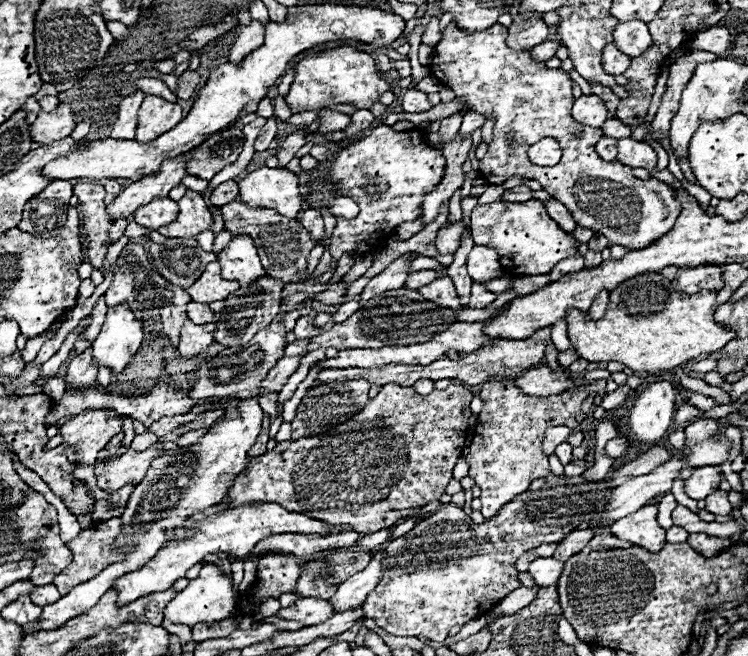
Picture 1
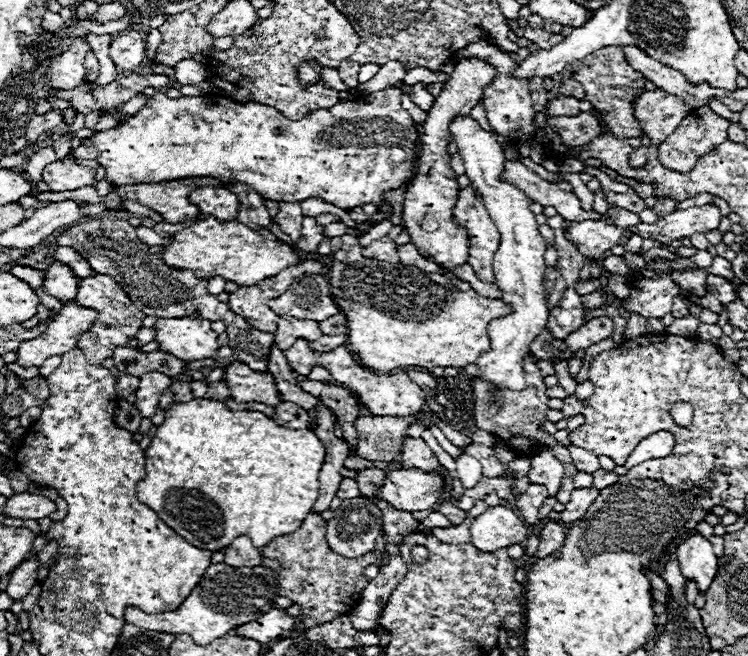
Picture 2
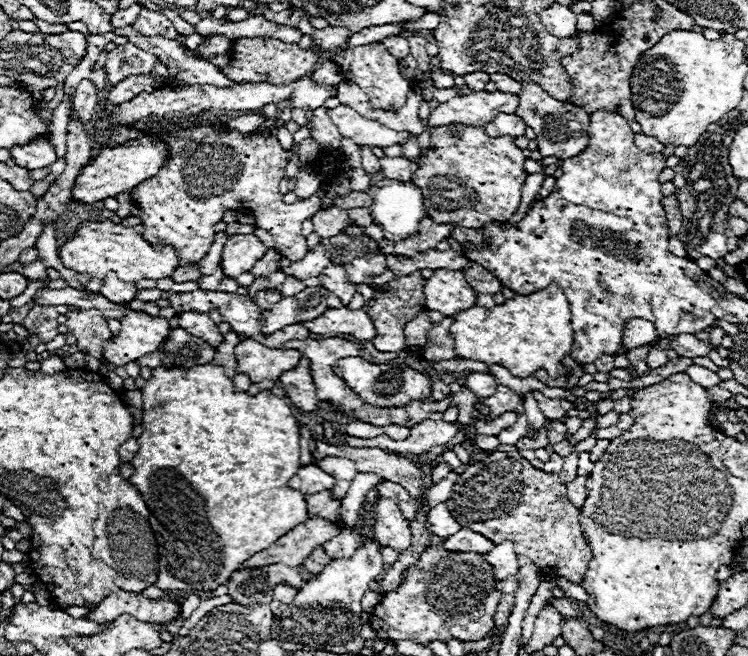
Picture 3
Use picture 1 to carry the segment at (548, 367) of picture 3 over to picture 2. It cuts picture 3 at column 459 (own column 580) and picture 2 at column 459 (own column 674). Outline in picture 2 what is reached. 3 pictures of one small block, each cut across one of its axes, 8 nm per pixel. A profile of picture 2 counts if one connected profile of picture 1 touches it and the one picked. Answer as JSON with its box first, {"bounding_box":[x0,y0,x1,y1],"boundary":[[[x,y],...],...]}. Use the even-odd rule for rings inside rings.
{"bounding_box":[328,234,512,372],"boundary":[[[344,234],[342,242],[344,246],[332,256],[334,262],[328,272],[328,282],[332,286],[332,298],[336,300],[336,306],[346,316],[346,348],[368,368],[382,372],[392,372],[404,366],[464,368],[470,362],[476,362],[482,352],[488,352],[488,322],[512,313],[512,307],[501,299],[482,298],[472,288],[456,290],[456,286],[440,274],[422,272],[420,268],[406,266],[402,262],[392,264],[386,260],[366,258],[360,254],[356,236]]]}

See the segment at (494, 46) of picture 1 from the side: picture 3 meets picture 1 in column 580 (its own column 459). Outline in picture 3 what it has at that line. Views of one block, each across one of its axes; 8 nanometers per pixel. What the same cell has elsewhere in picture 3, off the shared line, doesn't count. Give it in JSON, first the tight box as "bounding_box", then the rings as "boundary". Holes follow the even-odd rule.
{"bounding_box":[412,124,526,228],"boundary":[[[448,124],[430,129],[431,146],[418,158],[420,170],[414,172],[412,184],[416,184],[424,196],[426,212],[438,224],[452,224],[462,228],[482,228],[488,222],[506,222],[520,206],[520,190],[526,180],[524,154],[514,144],[514,138],[490,138],[483,127]]]}

